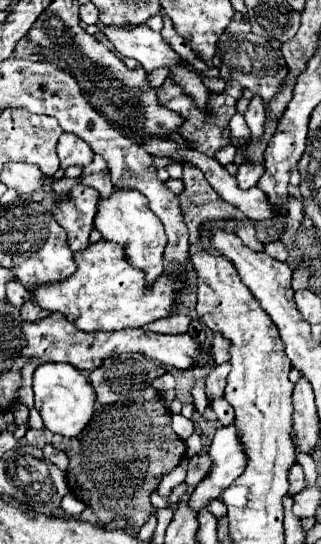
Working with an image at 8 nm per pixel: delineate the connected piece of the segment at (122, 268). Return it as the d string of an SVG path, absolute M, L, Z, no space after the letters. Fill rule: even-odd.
M101 239L87 249L73 253L73 259L77 263L73 277L33 287L31 299L45 311L65 315L81 331L117 331L125 327L143 327L151 321L169 317L171 309L175 307L175 291L181 287L181 283L163 273L149 291L145 285L145 275L125 261L121 245Z

